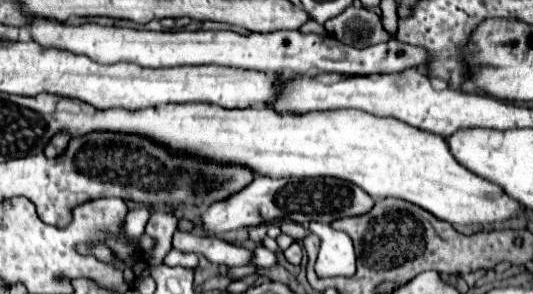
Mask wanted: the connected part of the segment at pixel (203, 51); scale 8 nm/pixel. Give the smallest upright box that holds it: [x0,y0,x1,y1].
[30,20,428,76]

